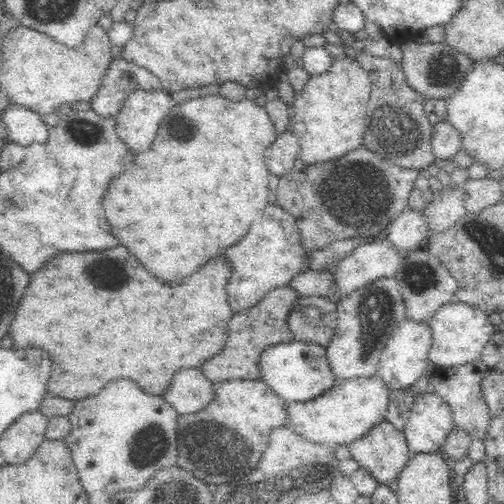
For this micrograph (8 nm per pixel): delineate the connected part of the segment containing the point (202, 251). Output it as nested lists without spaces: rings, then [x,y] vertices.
[[[220,93],[218,94],[202,94],[198,98],[190,98],[185,101],[177,101],[172,111],[164,118],[163,124],[158,129],[154,142],[142,151],[142,154],[136,156],[134,164],[118,174],[118,178],[114,178],[114,182],[110,184],[110,190],[104,198],[104,210],[110,218],[110,222],[114,224],[114,233],[122,238],[124,244],[128,244],[131,250],[134,250],[142,262],[154,270],[156,274],[160,274],[162,278],[166,278],[166,282],[182,282],[184,278],[188,278],[190,274],[194,274],[200,266],[204,266],[212,256],[222,254],[222,250],[226,246],[230,246],[238,242],[247,232],[256,219],[259,219],[262,212],[270,202],[270,169],[264,160],[266,147],[276,140],[277,132],[272,118],[269,116],[267,109],[262,104],[258,104],[256,100],[249,97],[239,99],[228,99]]]

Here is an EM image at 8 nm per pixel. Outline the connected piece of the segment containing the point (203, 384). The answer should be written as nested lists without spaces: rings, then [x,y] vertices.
[[[182,367],[162,393],[174,403],[178,413],[188,414],[206,408],[214,400],[217,386],[218,383],[204,373],[204,367]]]

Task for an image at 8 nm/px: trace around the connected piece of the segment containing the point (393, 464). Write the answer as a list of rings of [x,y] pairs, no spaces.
[[[386,420],[349,445],[359,467],[372,473],[379,484],[394,485],[412,455],[406,433]]]

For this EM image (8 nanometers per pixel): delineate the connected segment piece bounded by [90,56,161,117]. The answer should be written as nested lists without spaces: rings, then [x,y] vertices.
[[[124,56],[112,59],[98,94],[91,98],[92,109],[100,115],[117,116],[126,97],[137,88],[161,88],[154,71]]]

